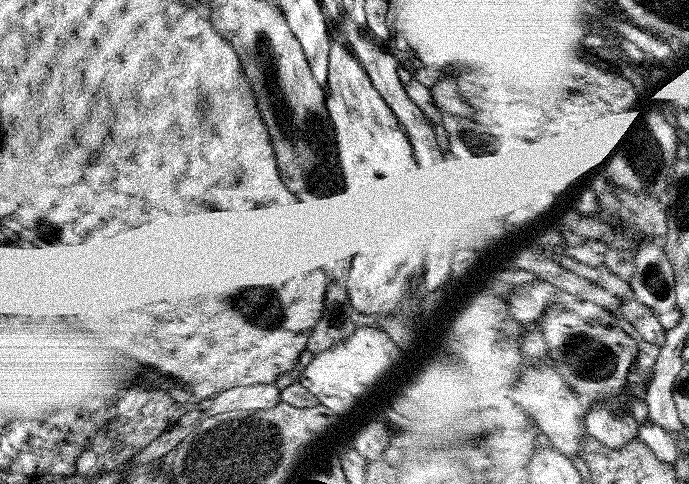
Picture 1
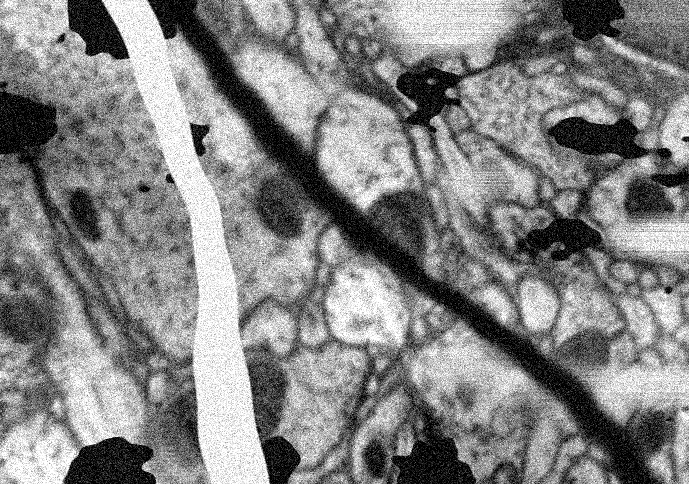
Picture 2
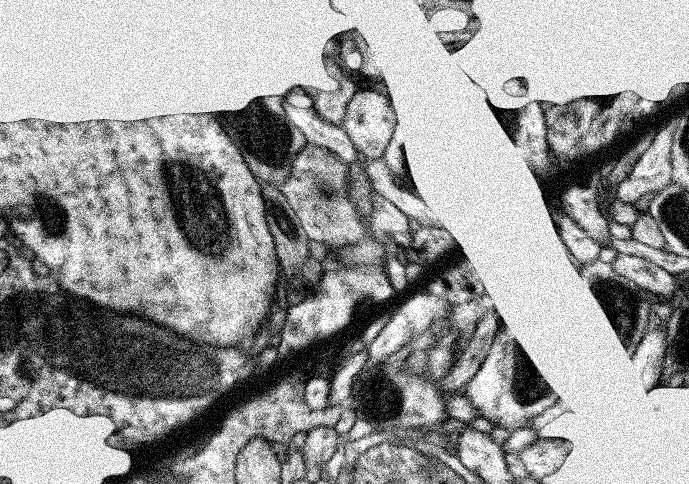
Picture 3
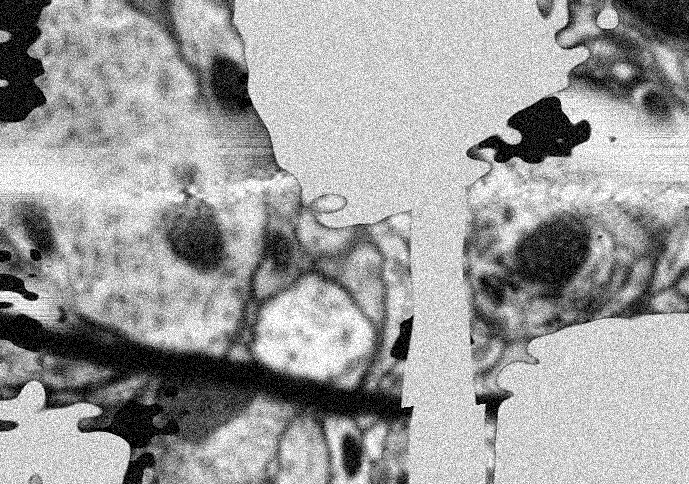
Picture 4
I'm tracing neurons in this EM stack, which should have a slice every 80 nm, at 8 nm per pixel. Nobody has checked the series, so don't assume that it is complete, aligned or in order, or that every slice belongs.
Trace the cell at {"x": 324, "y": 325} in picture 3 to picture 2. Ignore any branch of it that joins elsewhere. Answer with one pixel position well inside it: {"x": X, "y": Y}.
{"x": 372, "y": 305}

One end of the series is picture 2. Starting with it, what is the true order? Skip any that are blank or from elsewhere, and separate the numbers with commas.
2, 1, 4, 3

